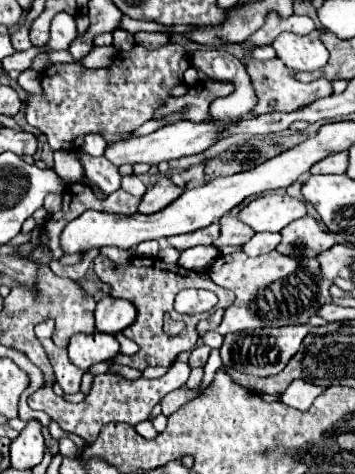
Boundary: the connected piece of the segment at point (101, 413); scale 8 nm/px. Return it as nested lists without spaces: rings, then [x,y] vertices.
[[[176,361],[170,367],[170,371],[160,379],[144,379],[144,377],[140,377],[136,381],[130,381],[130,379],[124,379],[124,377],[114,375],[114,373],[96,375],[92,391],[86,395],[86,399],[82,403],[76,403],[76,405],[64,401],[64,397],[58,397],[52,391],[52,385],[48,383],[48,385],[44,385],[42,389],[38,389],[36,393],[32,393],[28,397],[28,405],[32,409],[48,413],[62,427],[62,431],[74,433],[74,435],[82,437],[86,443],[94,443],[96,435],[102,429],[102,425],[106,425],[110,421],[122,421],[122,423],[128,423],[128,425],[136,425],[140,421],[146,421],[150,417],[152,407],[164,395],[168,395],[174,389],[184,387],[184,383],[188,381],[188,375],[190,375],[190,367],[184,361]]]

